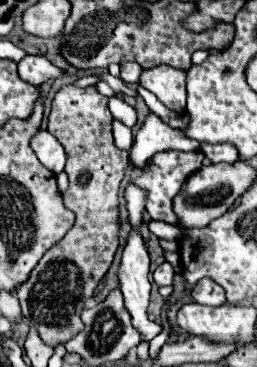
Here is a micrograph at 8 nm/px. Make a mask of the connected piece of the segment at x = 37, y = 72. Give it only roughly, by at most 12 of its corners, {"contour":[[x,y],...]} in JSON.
{"contour":[[44,56],[18,62],[18,76],[42,86],[64,73]]}

